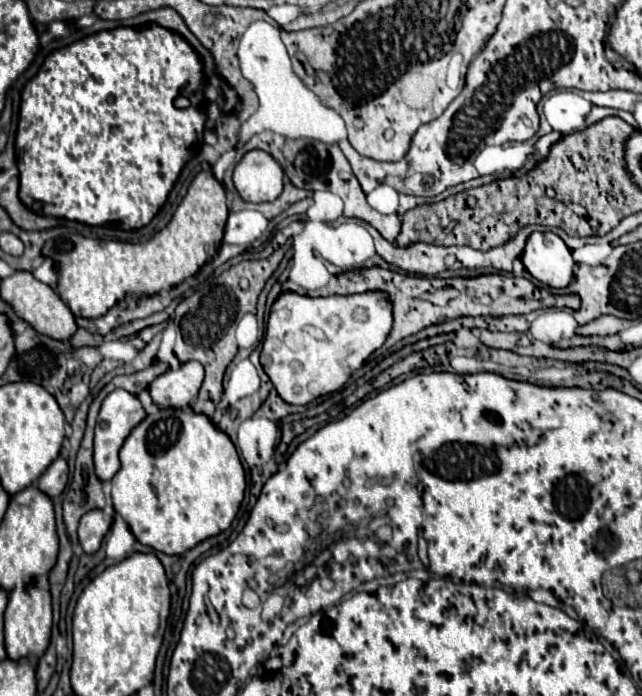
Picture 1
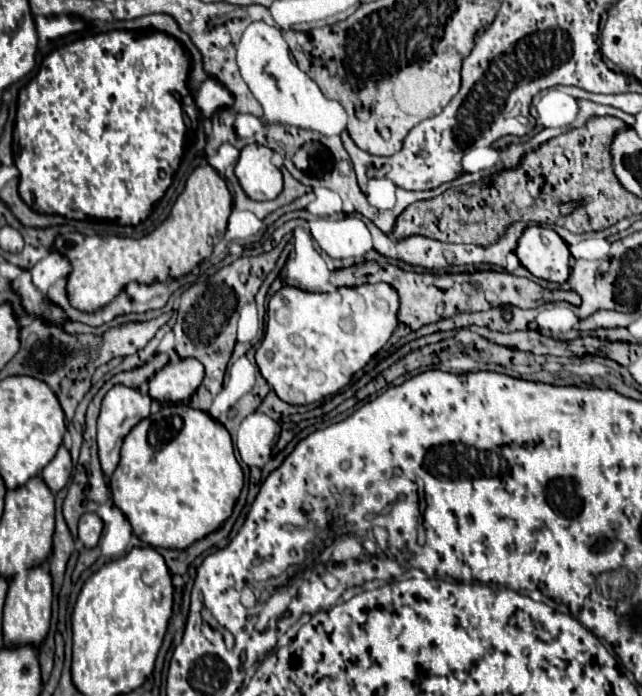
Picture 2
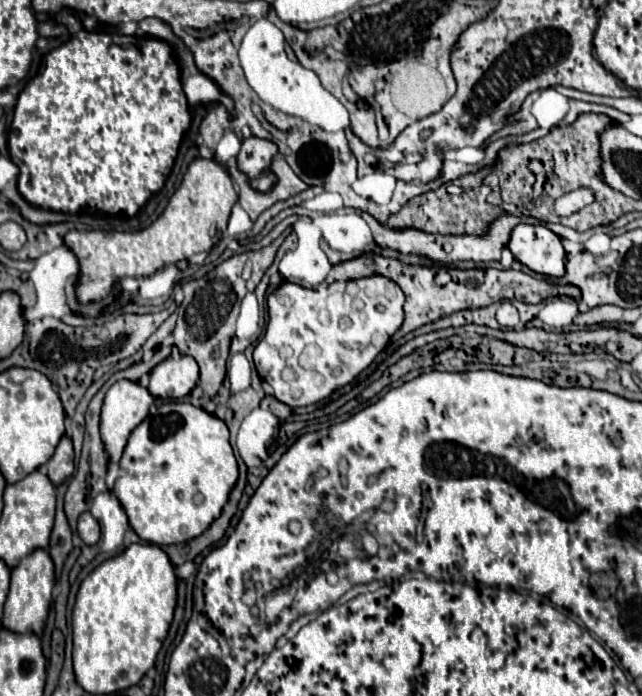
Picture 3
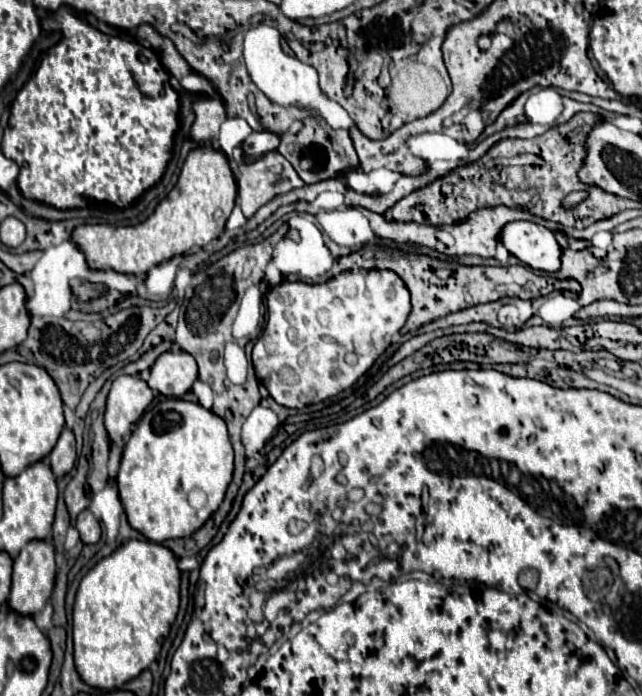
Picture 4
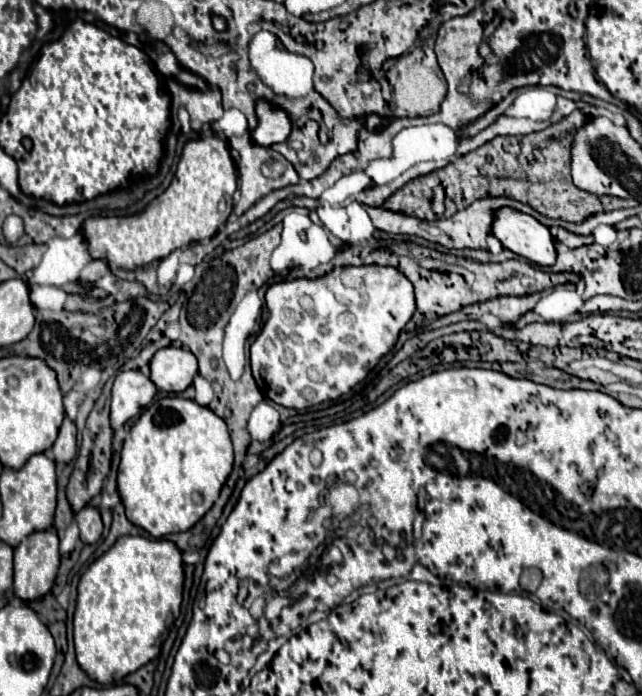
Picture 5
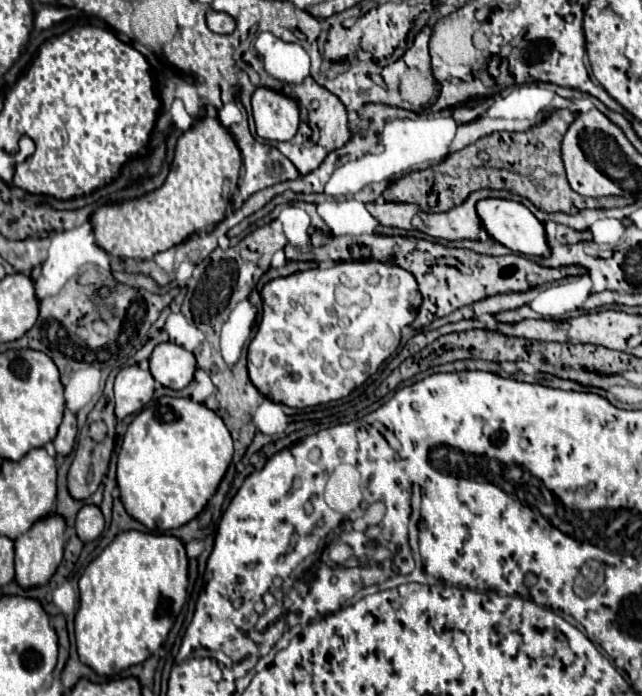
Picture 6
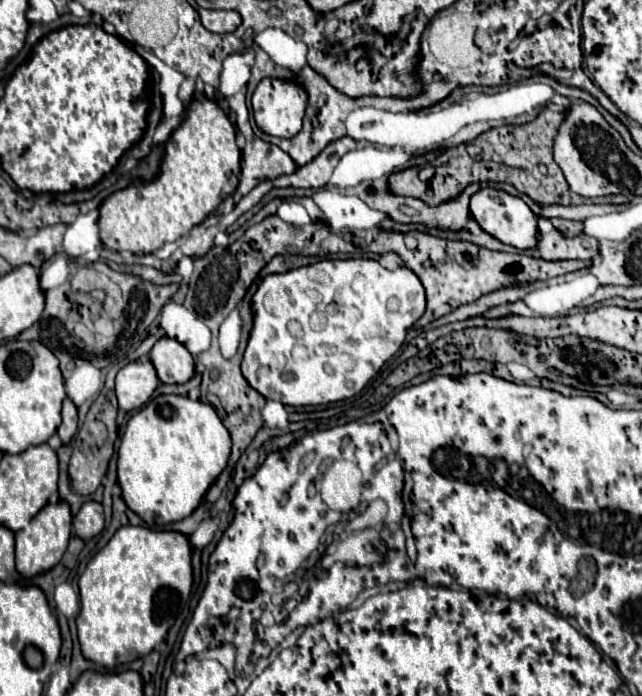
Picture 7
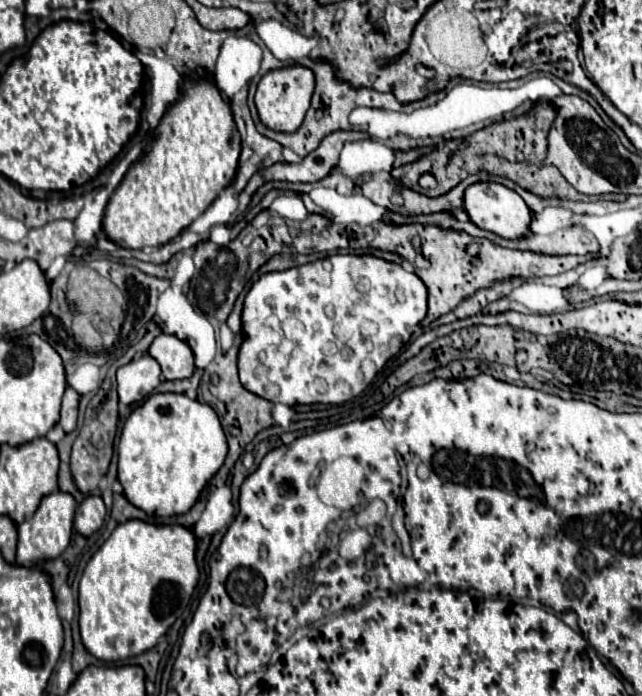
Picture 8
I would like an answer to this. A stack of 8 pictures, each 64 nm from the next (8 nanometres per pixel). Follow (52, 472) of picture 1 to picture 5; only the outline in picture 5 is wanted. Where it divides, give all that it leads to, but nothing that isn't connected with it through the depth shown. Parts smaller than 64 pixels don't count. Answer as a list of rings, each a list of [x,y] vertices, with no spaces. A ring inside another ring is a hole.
[[[68,416],[60,426],[60,434],[52,446],[52,452],[56,462],[64,462],[64,464],[76,456],[76,426]]]

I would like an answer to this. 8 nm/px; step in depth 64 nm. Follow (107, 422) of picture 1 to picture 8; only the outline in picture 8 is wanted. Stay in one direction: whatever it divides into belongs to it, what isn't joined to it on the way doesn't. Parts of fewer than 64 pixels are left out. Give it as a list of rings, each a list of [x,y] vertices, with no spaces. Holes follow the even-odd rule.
[[[144,354],[118,368],[118,396],[124,404],[138,402],[146,398],[162,380],[160,364]]]

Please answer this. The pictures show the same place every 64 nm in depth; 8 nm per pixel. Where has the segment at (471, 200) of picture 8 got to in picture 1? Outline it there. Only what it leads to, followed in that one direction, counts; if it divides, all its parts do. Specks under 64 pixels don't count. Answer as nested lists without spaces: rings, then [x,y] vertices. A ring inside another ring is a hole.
[[[532,232],[526,240],[520,260],[542,284],[564,288],[572,280],[572,252],[554,232]]]

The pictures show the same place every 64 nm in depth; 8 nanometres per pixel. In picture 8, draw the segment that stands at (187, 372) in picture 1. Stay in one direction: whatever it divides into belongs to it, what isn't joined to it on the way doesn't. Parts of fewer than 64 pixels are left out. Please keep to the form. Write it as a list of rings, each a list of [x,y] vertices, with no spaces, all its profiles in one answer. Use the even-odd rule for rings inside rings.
[[[158,334],[148,350],[148,354],[160,364],[162,376],[166,380],[182,380],[194,372],[194,354],[190,346],[172,334]]]

